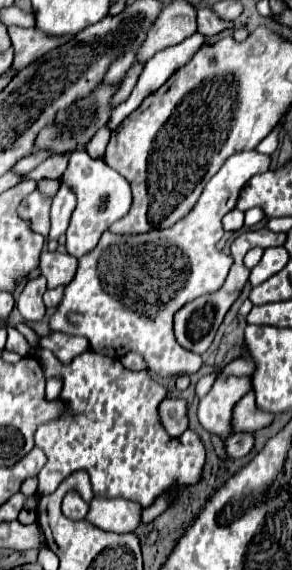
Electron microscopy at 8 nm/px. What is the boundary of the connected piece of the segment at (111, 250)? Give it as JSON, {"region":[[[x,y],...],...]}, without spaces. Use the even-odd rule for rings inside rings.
{"region":[[[241,151],[235,153],[225,161],[225,165],[211,177],[211,181],[205,185],[197,205],[183,217],[179,219],[173,227],[169,229],[155,229],[149,233],[141,235],[115,235],[111,231],[105,231],[97,243],[97,247],[89,253],[85,253],[79,259],[79,269],[75,279],[65,287],[65,297],[61,305],[55,309],[55,313],[49,319],[49,329],[51,331],[61,331],[69,335],[83,335],[89,339],[89,347],[95,353],[105,353],[109,357],[117,357],[119,353],[127,351],[137,351],[145,357],[149,371],[159,375],[159,377],[169,377],[169,375],[183,375],[183,373],[195,373],[203,364],[200,355],[183,349],[173,335],[173,317],[175,313],[189,301],[213,293],[221,289],[229,267],[233,263],[231,255],[223,255],[217,249],[219,239],[223,237],[223,225],[221,219],[235,209],[239,191],[243,185],[257,173],[265,173],[269,169],[269,157],[261,155],[257,151]],[[75,311],[81,315],[79,325],[71,325],[67,321],[67,315]]]}

